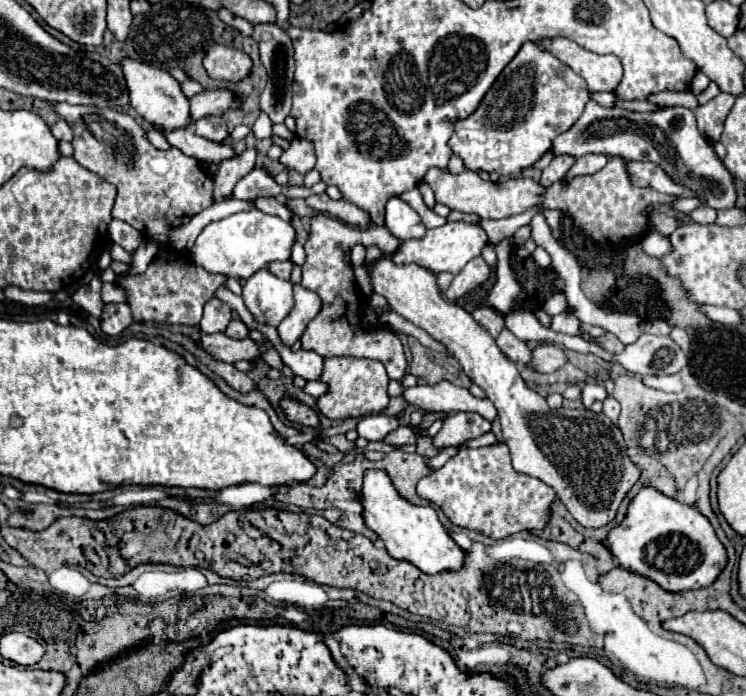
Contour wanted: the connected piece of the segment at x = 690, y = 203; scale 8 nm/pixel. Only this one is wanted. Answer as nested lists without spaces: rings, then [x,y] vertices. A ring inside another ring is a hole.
[[[679,199],[679,201],[673,201],[673,209],[681,211],[681,213],[691,213],[697,207],[701,207],[699,199]]]

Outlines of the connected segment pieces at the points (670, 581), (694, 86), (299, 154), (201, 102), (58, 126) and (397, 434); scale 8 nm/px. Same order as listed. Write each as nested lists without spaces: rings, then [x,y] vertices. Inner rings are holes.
[[[643,487],[637,493],[627,517],[611,529],[607,539],[613,545],[613,557],[623,569],[655,581],[669,593],[709,587],[727,565],[725,547],[713,533],[709,519],[693,505],[667,497],[653,487]]]
[[[697,71],[693,81],[691,82],[691,92],[698,96],[703,90],[707,88],[710,83],[710,79],[701,71]]]
[[[295,137],[289,149],[279,157],[279,163],[283,163],[289,171],[293,169],[297,173],[307,173],[315,167],[315,149],[309,141]]]
[[[205,91],[189,99],[189,113],[193,113],[193,121],[209,115],[223,115],[229,107],[237,107],[229,91]]]
[[[63,119],[57,121],[51,127],[51,133],[53,133],[53,137],[57,137],[57,141],[71,141],[73,139],[73,131],[71,131],[71,127]]]
[[[399,427],[393,433],[389,433],[389,437],[385,437],[383,443],[389,445],[413,445],[415,443],[415,433],[411,427]]]

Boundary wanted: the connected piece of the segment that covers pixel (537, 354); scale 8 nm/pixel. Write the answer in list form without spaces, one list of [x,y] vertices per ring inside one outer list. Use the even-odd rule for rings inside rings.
[[[539,343],[533,349],[533,365],[527,365],[527,367],[537,371],[537,373],[553,373],[565,361],[567,361],[567,357],[565,357],[563,349],[549,345],[549,343]]]

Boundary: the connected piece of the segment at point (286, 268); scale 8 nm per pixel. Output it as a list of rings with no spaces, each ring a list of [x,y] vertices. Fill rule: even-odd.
[[[273,261],[273,265],[265,265],[265,269],[267,271],[271,271],[273,275],[277,275],[277,277],[281,277],[281,279],[289,279],[289,275],[291,275],[291,267],[293,267],[293,263],[291,261]]]

